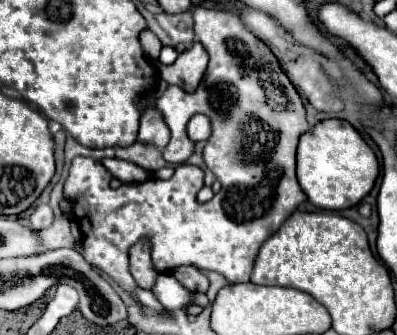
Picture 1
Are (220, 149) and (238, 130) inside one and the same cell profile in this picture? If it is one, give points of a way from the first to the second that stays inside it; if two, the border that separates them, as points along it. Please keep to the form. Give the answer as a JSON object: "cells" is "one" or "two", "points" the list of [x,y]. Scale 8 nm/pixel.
{"cells":"one","points":[[228,140]]}

